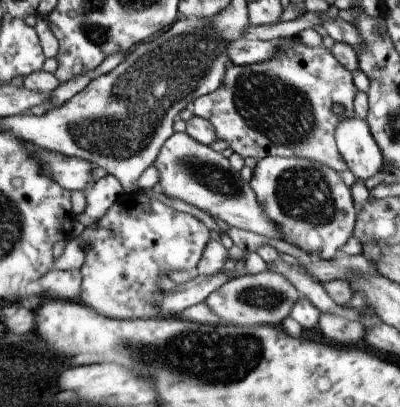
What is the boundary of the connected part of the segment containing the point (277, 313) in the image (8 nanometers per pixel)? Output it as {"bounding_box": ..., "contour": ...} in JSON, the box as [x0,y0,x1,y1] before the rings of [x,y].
{"bounding_box":[204,270,299,326],"contour":[[[266,270],[261,274],[230,279],[221,288],[214,290],[204,302],[224,325],[281,326],[282,320],[289,316],[299,298],[297,289],[284,276]]]}

